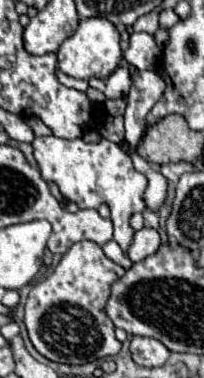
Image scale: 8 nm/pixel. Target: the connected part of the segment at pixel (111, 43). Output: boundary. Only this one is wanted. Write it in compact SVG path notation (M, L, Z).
M81 18L77 32L67 38L61 48L57 50L59 68L73 78L107 78L121 62L121 48L119 48L119 32L117 28L105 18Z

